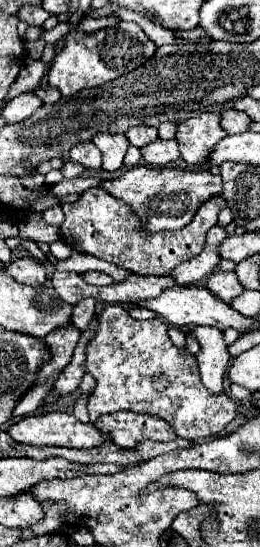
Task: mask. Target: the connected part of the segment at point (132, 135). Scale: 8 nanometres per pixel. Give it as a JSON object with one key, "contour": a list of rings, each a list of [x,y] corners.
{"contour":[[[139,125],[139,127],[129,129],[125,135],[127,135],[127,139],[129,139],[131,145],[135,145],[135,147],[141,149],[141,147],[145,147],[145,145],[149,145],[151,141],[157,139],[157,129],[155,129],[155,127]]]}

